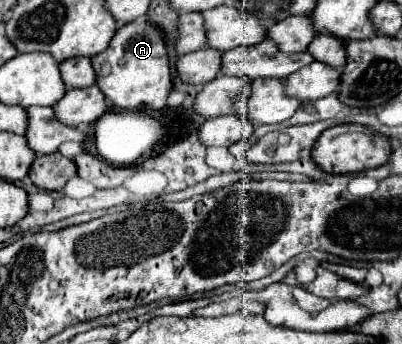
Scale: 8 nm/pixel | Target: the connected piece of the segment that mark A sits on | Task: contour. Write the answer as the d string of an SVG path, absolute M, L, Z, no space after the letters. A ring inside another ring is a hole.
M146 17L122 25L116 29L106 51L94 55L92 67L96 73L96 85L114 107L126 111L150 113L166 105L166 97L172 91L172 77L168 69L168 53L162 33L146 21Z

